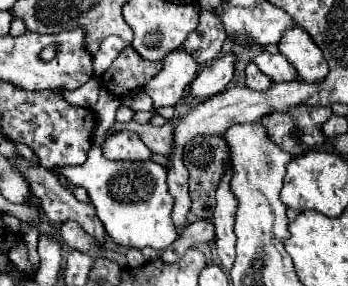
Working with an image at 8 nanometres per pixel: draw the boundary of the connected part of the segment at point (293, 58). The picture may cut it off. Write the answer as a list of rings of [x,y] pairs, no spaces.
[[[298,25],[282,33],[278,51],[292,63],[300,79],[308,83],[318,83],[328,75],[328,65],[322,57],[322,51],[314,43],[314,39],[310,39],[310,35]]]

